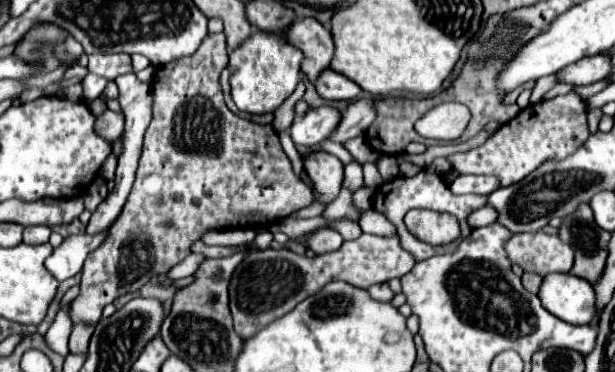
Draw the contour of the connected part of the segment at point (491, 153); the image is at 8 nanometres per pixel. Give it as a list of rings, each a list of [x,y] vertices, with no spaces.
[[[570,92],[570,94],[564,94],[564,96],[556,96],[552,100],[542,100],[538,104],[530,104],[528,108],[520,110],[520,114],[514,120],[510,120],[508,124],[502,124],[478,148],[472,148],[468,152],[452,154],[446,160],[450,162],[450,166],[458,174],[492,174],[492,176],[496,176],[500,180],[500,186],[510,186],[510,184],[516,184],[522,178],[526,178],[530,172],[534,172],[544,160],[548,160],[548,158],[566,158],[568,154],[576,152],[588,138],[590,138],[590,128],[588,128],[586,100],[580,94]]]

